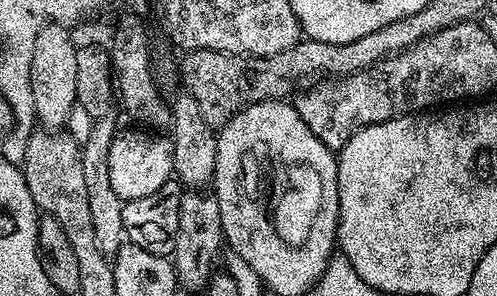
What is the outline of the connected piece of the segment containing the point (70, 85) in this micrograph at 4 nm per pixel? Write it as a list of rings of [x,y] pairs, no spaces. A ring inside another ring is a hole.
[[[46,24],[37,34],[37,42],[33,42],[33,66],[31,81],[33,82],[33,106],[35,119],[44,129],[59,130],[66,125],[69,110],[75,105],[77,90],[77,41],[71,37],[67,24]]]

